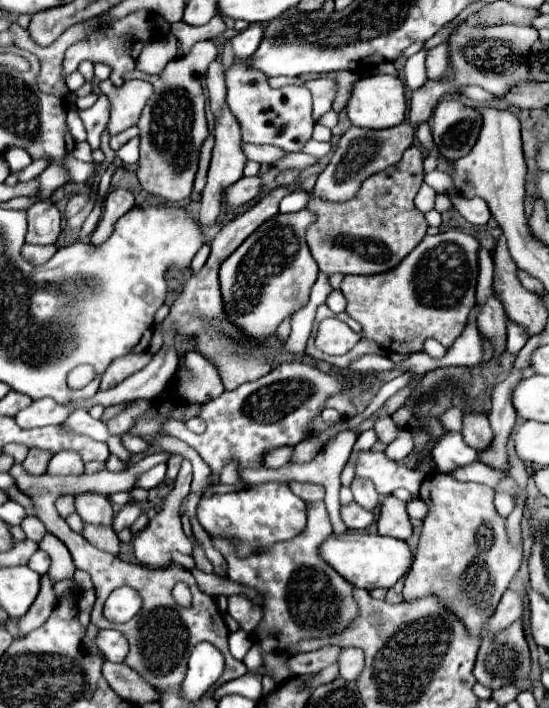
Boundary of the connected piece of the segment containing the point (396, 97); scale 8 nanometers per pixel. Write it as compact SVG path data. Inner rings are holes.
M368 75L358 79L352 85L352 95L346 103L348 119L356 127L366 129L386 129L400 125L406 113L406 99L404 99L404 83L394 75Z

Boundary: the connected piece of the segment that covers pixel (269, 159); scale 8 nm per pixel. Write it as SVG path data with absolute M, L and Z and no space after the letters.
M242 143L242 151L246 153L248 159L258 161L258 163L266 163L272 165L278 159L282 159L286 153L274 145L250 145L250 143Z

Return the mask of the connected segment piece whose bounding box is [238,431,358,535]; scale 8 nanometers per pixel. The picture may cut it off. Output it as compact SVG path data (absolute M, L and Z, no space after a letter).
M344 431L340 433L330 445L326 445L310 463L286 463L282 469L268 469L262 465L262 469L240 469L238 475L242 475L242 481L246 481L248 485L258 485L258 483L266 483L266 481L278 481L278 483L288 483L288 481L300 481L300 483L318 483L318 485L324 485L326 487L326 509L328 509L328 515L330 515L330 523L332 523L332 531L334 535L342 535L346 533L346 525L344 521L340 519L340 501L338 501L338 491L340 491L340 473L348 461L348 455L352 451L352 445L354 441L358 439L358 435L354 431Z

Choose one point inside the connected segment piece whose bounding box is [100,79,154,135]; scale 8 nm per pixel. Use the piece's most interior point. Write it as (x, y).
(127, 101)

